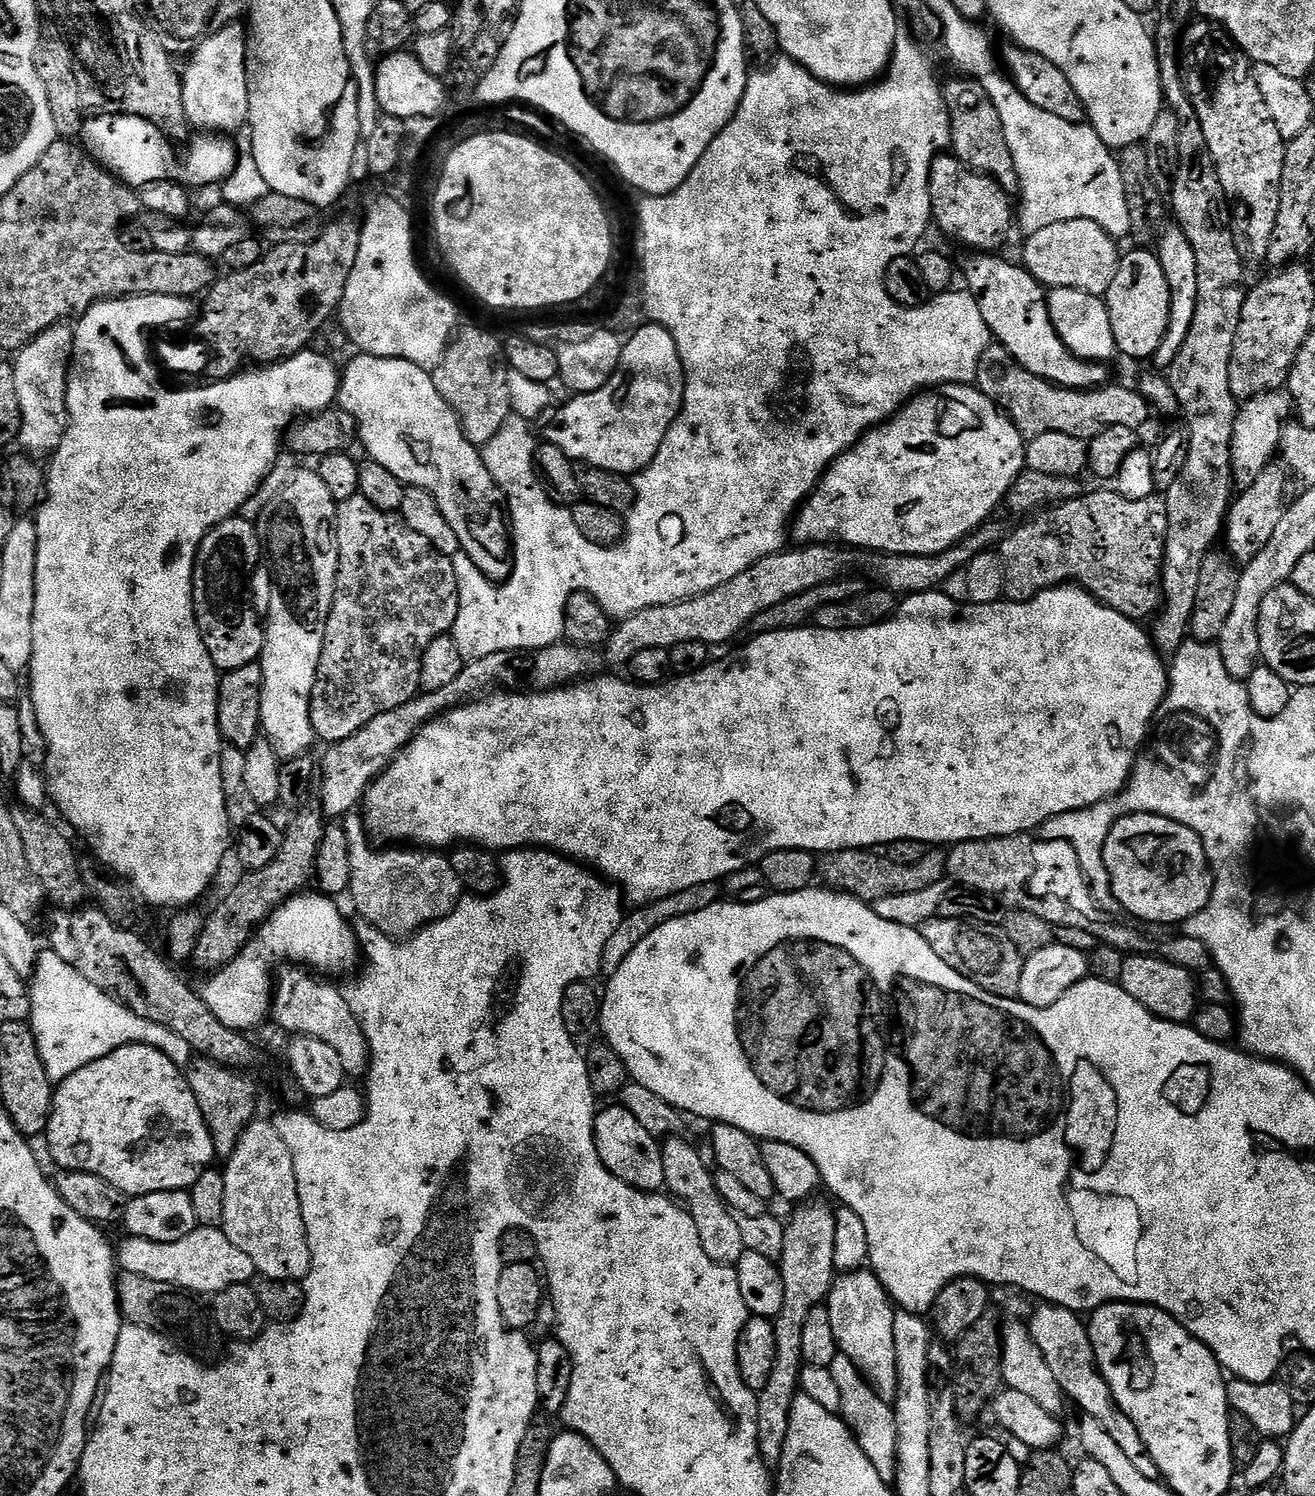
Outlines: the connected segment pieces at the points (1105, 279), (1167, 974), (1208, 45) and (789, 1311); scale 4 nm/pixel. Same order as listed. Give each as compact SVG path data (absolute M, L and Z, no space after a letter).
M1067 220L1054 222L1042 230L1031 233L1024 244L1022 267L1045 289L1069 287L1071 290L1085 291L1086 294L1107 297L1110 282L1120 265L1121 249L1116 249L1117 241L1098 222L1089 220Z
M1128 954L1122 962L1120 987L1143 1006L1151 1016L1172 1024L1188 1024L1198 1009L1198 980L1191 972L1158 954Z
M1200 18L1189 23L1182 37L1180 73L1190 102L1198 114L1198 122L1202 122L1202 134L1206 134L1206 146L1210 150L1220 179L1220 189L1230 205L1230 227L1234 246L1238 246L1238 254L1244 259L1245 265L1260 263L1263 265L1267 261L1270 238L1278 222L1286 142L1282 134L1278 134L1278 126L1274 126L1274 118L1270 118L1270 110L1266 110L1262 90L1258 90L1253 61L1249 60L1248 55L1238 47L1237 41L1229 36L1227 28L1211 20Z
M809 1198L792 1212L792 1217L787 1218L784 1224L784 1241L782 1252L778 1261L778 1267L782 1274L782 1310L774 1317L774 1342L776 1343L776 1357L774 1358L774 1370L770 1370L770 1378L766 1386L756 1393L758 1402L758 1450L760 1457L769 1466L779 1465L782 1458L782 1450L786 1446L786 1434L790 1434L790 1410L794 1406L794 1398L800 1387L800 1369L805 1367L802 1358L802 1325L810 1315L810 1310L821 1307L828 1299L828 1292L832 1288L832 1282L836 1279L838 1271L834 1264L834 1228L835 1211L833 1205L828 1205L824 1200Z

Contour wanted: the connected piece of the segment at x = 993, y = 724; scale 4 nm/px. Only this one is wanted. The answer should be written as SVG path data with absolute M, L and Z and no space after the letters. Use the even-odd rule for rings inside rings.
M1079 586L1048 588L1045 592L1039 592L1033 600L1001 598L994 604L963 603L959 604L954 597L947 596L944 590L919 592L916 596L905 595L899 601L895 613L887 620L881 620L878 624L868 624L865 628L843 628L839 632L822 630L815 626L809 628L789 626L780 629L779 632L762 632L753 635L751 637L753 640L745 648L738 649L733 656L728 656L725 660L713 659L702 670L685 676L677 675L675 678L665 680L663 684L637 684L628 678L619 680L616 676L597 675L571 686L554 688L551 692L496 690L491 694L481 695L479 698L469 700L467 704L461 704L458 708L449 708L447 712L424 725L420 733L389 762L388 769L373 780L362 801L364 827L373 837L376 835L384 840L409 840L407 842L409 845L427 850L448 850L453 846L479 846L493 853L503 854L511 852L513 848L547 848L549 852L559 852L561 856L567 856L569 860L595 870L620 889L623 899L629 905L639 906L658 902L692 886L723 881L734 873L741 872L743 868L753 867L762 857L774 850L797 848L813 854L823 854L851 848L876 850L899 840L917 840L926 846L951 846L971 840L985 840L991 836L1022 836L1035 833L1041 824L1045 824L1058 814L1082 810L1086 806L1094 806L1110 796L1118 795L1128 783L1132 769L1137 767L1136 757L1139 756L1140 749L1144 747L1150 735L1150 725L1156 719L1158 706L1168 693L1168 668L1160 653L1152 645L1151 635L1145 629L1143 632L1140 629L1143 627L1137 621L1118 614L1118 610L1106 606L1100 600L1095 600L1088 591Z

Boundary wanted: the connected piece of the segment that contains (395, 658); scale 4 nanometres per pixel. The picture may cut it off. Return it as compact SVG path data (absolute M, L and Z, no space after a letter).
M354 495L345 500L339 501L336 505L336 523L334 525L336 533L336 549L338 550L338 574L336 575L336 589L334 590L334 602L326 622L326 634L324 635L324 645L322 646L322 658L318 662L318 674L312 690L312 701L310 702L308 713L310 722L316 731L317 741L331 746L350 738L366 722L374 722L378 714L386 714L386 710L398 710L406 702L410 702L421 691L420 671L422 670L422 654L430 642L439 636L447 636L452 631L454 622L458 618L458 582L454 578L454 566L451 556L443 556L436 547L418 530L410 530L410 526L404 521L403 516L394 512L383 512L378 510L362 495Z

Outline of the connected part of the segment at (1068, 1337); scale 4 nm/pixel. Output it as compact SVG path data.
M1044 1302L1039 1306L1041 1308L1033 1314L1032 1320L1027 1321L1027 1326L1034 1342L1038 1344L1038 1350L1042 1350L1046 1358L1046 1366L1050 1366L1054 1378L1058 1378L1058 1386L1062 1386L1065 1397L1071 1403L1073 1400L1081 1408L1084 1416L1094 1418L1106 1429L1106 1434L1114 1438L1115 1444L1129 1456L1131 1464L1139 1472L1146 1474L1146 1478L1160 1480L1158 1466L1146 1450L1146 1442L1142 1442L1142 1434L1138 1434L1138 1426L1134 1426L1134 1422L1126 1418L1110 1386L1102 1378L1100 1369L1096 1366L1096 1355L1094 1346L1090 1342L1087 1323L1077 1313L1068 1308L1059 1308L1057 1304Z

